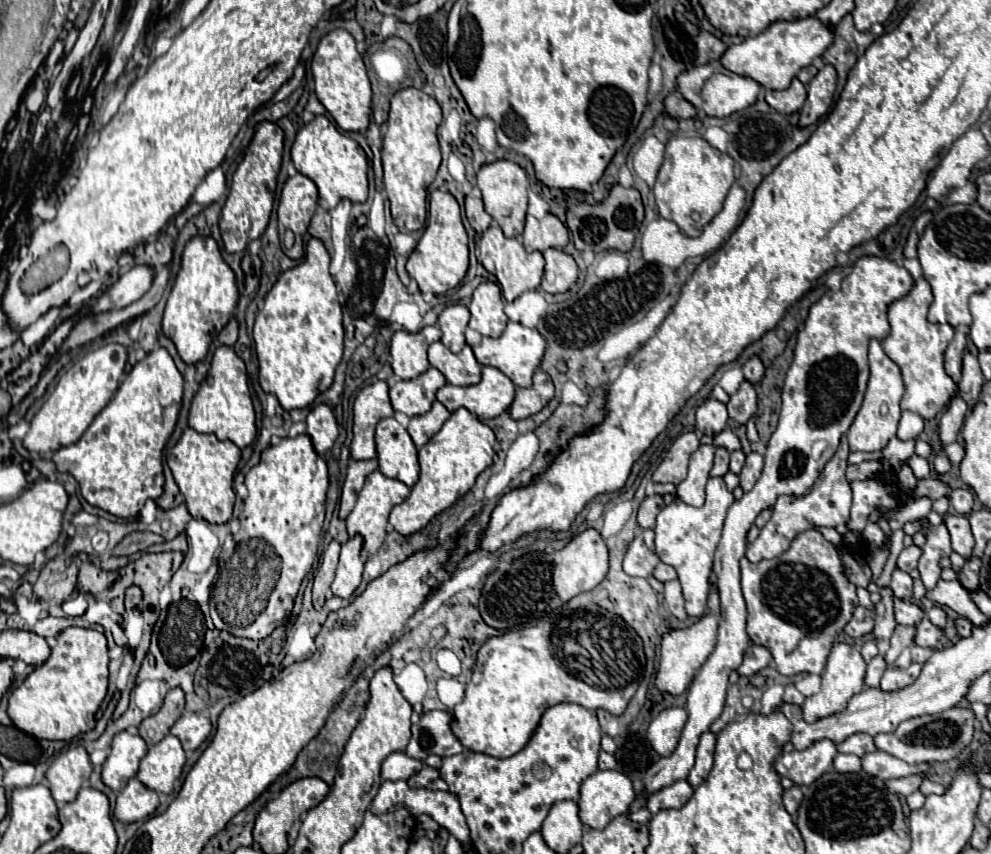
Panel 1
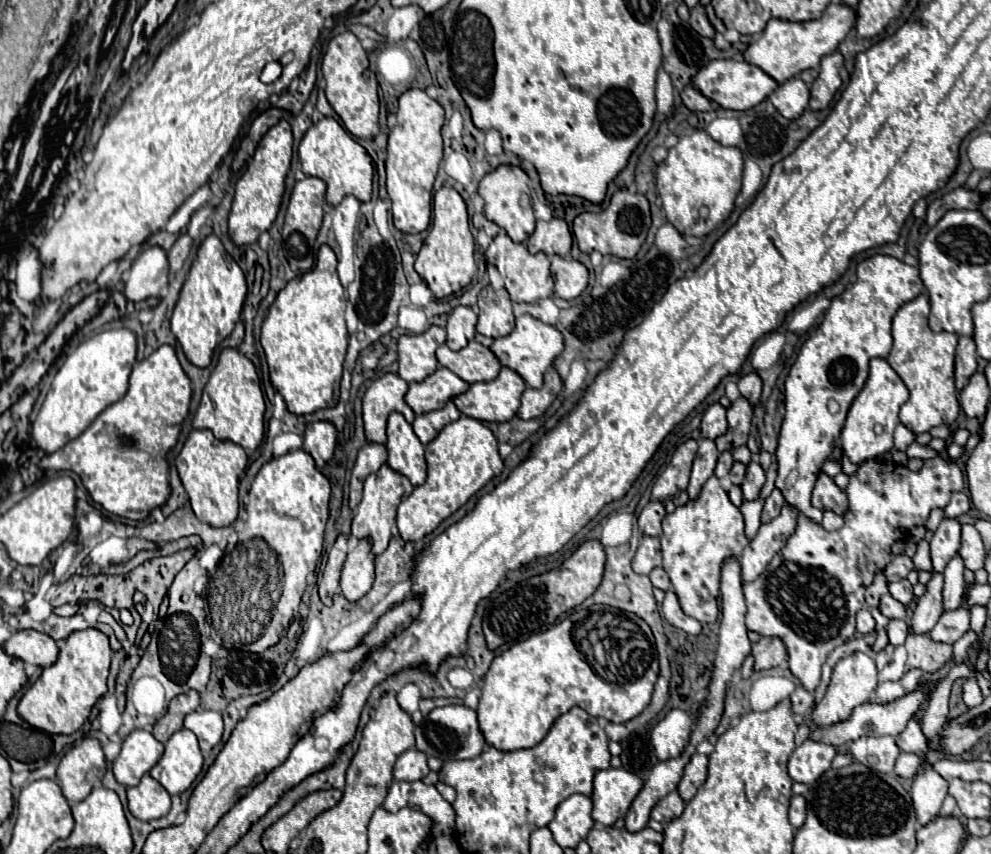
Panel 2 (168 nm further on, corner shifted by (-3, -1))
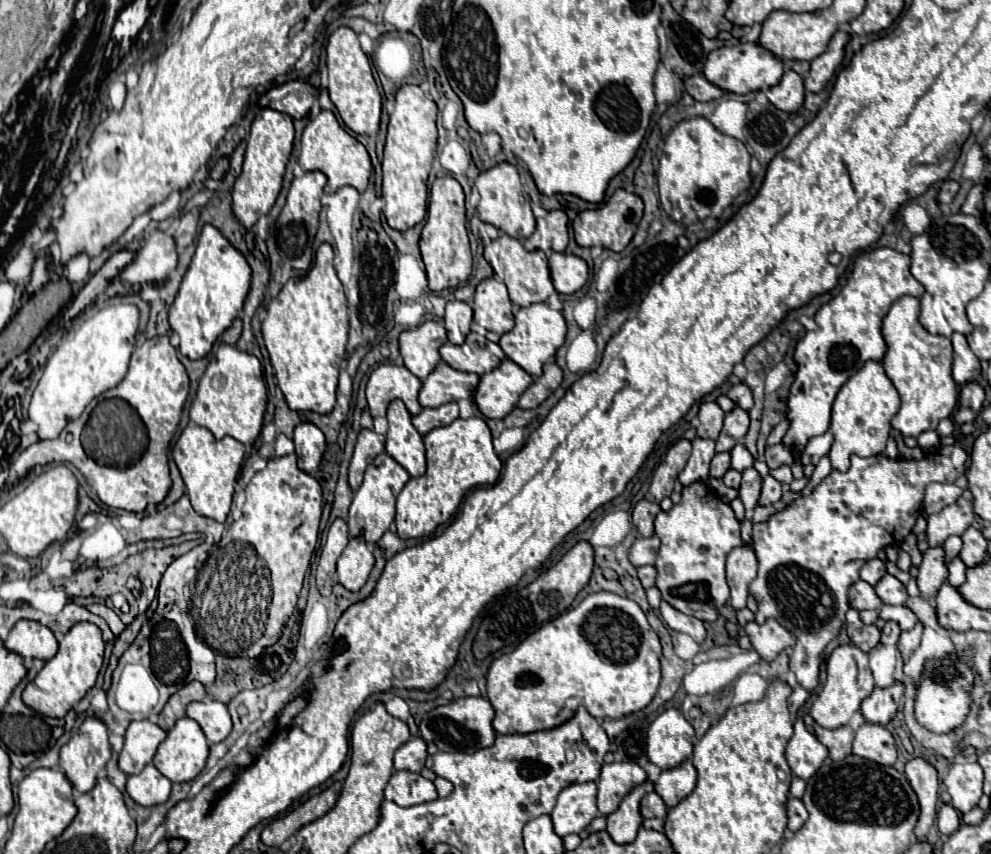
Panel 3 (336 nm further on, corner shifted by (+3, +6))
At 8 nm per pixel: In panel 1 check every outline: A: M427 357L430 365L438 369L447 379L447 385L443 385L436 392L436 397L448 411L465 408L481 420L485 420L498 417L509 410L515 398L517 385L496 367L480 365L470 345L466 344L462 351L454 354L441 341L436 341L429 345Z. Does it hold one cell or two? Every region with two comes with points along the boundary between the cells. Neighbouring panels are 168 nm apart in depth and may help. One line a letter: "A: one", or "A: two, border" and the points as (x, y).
A: two, border (483, 366), (480, 380), (476, 384), (461, 386), (450, 382), (447, 383)

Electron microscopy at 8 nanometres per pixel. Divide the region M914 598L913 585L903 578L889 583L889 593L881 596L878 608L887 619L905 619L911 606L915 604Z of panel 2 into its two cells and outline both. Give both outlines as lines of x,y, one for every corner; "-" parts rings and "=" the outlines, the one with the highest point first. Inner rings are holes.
906,578
889,583
888,594
891,594
895,600
899,600
899,602
908,606
908,608
915,604
913,585
=
888,593
881,596
881,602
879,603
878,608
880,608
880,611
887,619
905,619
908,617
910,610
908,606
899,602
899,600
895,600
895,598

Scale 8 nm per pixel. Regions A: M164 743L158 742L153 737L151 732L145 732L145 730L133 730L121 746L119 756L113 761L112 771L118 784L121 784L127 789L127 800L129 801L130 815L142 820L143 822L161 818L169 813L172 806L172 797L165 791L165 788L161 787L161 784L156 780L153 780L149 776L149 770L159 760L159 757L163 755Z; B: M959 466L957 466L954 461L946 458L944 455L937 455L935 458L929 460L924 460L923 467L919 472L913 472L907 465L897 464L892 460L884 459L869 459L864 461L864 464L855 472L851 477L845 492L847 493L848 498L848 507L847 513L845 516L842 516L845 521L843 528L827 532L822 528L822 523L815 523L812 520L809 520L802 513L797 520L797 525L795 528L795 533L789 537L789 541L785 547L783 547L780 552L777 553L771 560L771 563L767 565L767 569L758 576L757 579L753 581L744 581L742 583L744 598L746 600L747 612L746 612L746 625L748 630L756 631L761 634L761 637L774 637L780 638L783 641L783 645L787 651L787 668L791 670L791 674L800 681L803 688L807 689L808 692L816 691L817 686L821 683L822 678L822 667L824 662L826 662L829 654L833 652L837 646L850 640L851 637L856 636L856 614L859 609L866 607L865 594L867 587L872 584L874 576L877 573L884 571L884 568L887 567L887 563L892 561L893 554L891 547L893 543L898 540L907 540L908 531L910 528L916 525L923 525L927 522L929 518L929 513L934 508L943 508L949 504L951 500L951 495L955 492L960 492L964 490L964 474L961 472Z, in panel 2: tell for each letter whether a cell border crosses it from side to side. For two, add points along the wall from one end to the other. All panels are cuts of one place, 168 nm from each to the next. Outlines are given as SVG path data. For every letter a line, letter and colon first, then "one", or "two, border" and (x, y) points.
A: two, border (147, 774), (145, 773), (135, 785), (126, 787)
B: one

